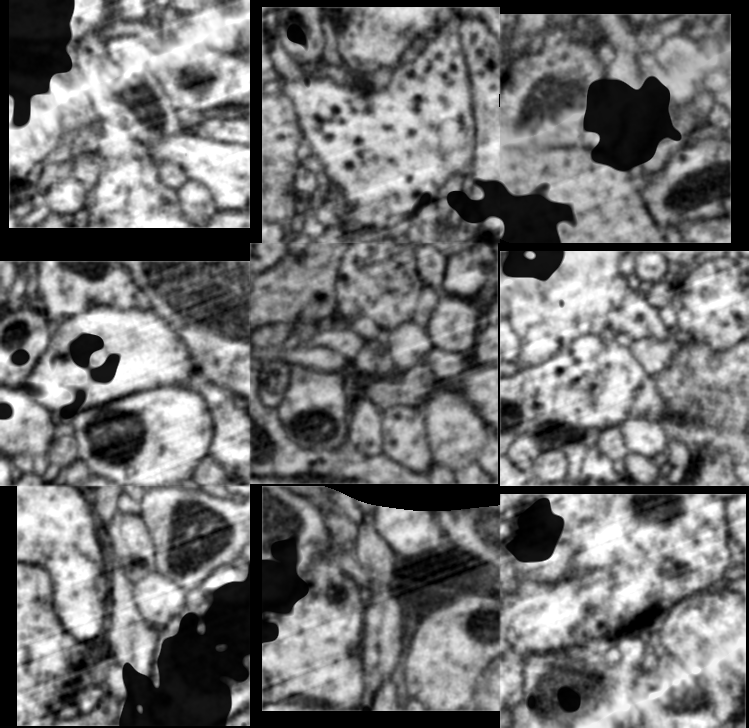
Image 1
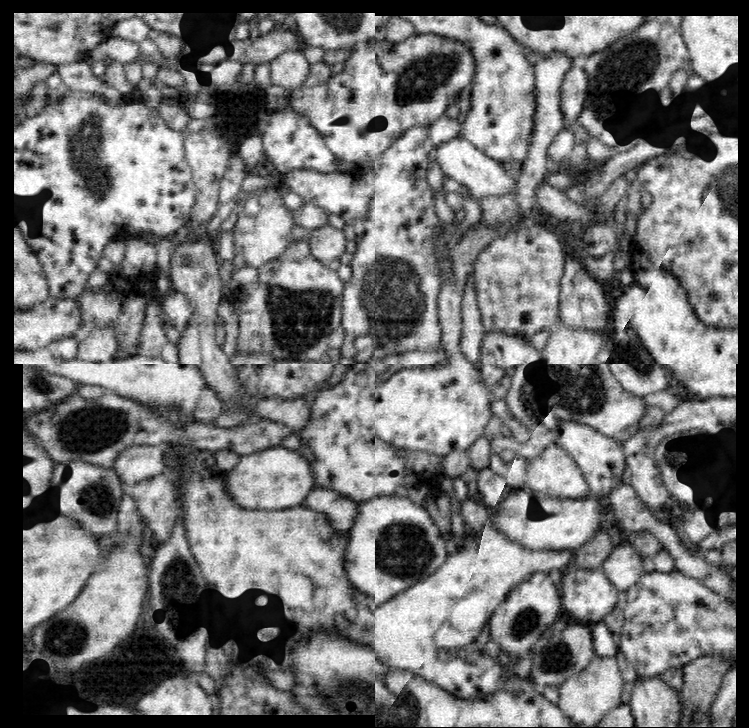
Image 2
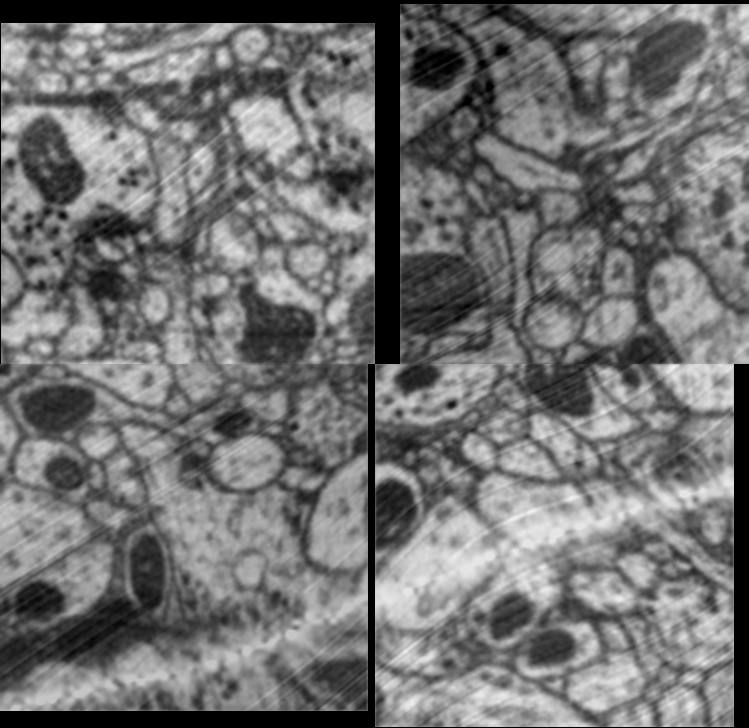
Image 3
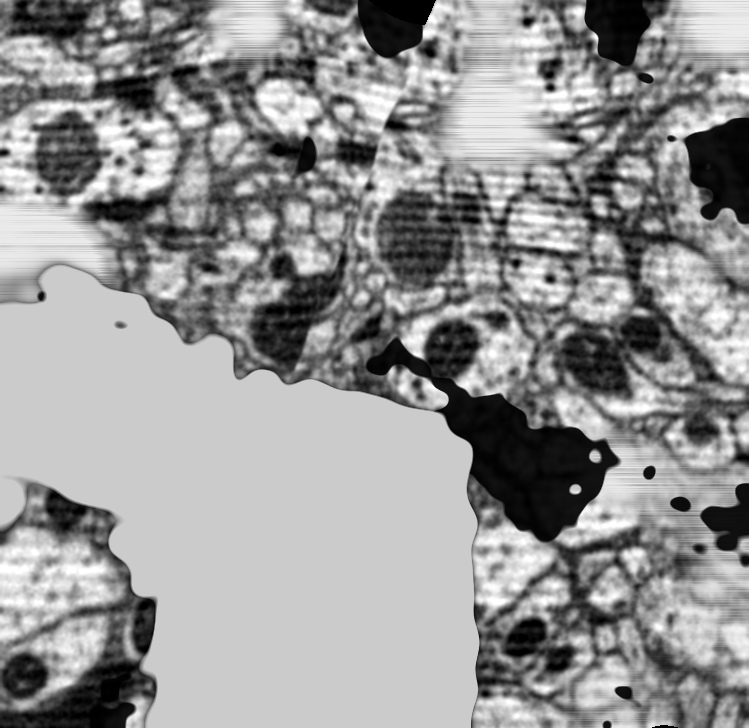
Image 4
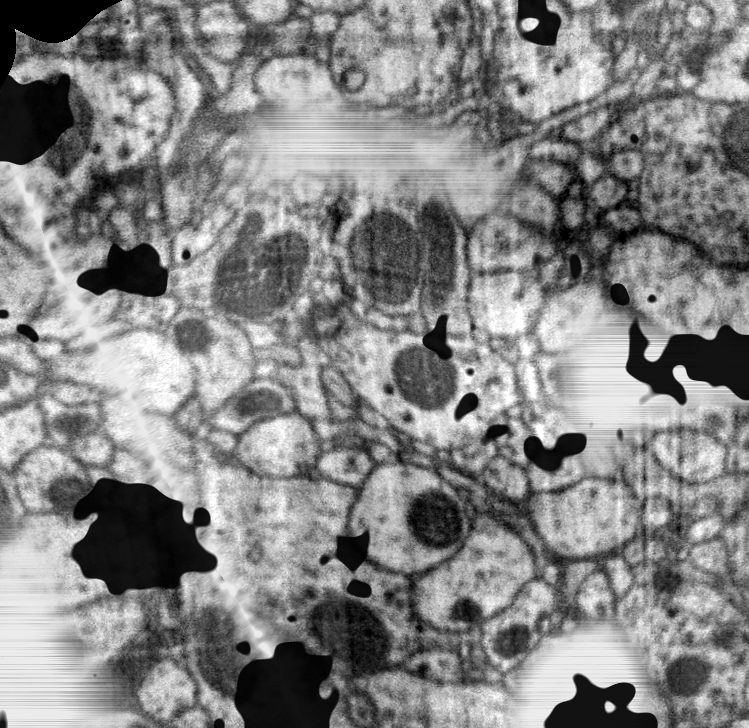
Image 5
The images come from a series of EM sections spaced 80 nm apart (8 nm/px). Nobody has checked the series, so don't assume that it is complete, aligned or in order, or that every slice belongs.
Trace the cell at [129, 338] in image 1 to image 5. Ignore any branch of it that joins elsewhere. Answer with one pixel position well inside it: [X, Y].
[483, 579]

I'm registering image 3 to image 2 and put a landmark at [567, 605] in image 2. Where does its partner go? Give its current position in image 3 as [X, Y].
[570, 598]

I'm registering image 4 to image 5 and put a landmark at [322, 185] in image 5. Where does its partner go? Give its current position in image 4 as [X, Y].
[337, 214]

